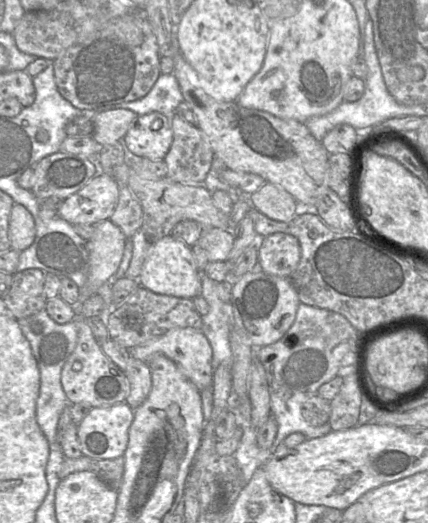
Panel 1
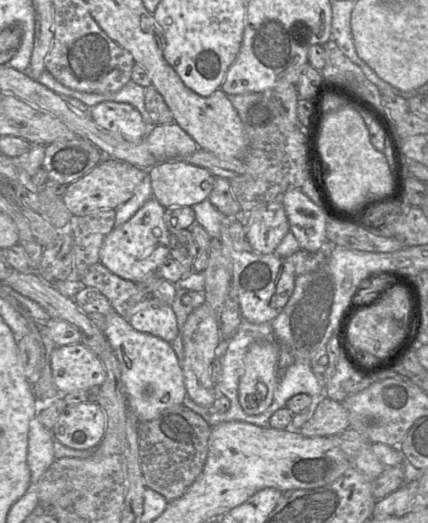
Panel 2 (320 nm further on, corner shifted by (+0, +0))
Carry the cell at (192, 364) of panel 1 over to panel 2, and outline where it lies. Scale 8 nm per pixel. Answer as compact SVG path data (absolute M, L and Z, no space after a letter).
M146 297L128 323L137 331L149 333L171 343L178 334L176 315L170 305Z

